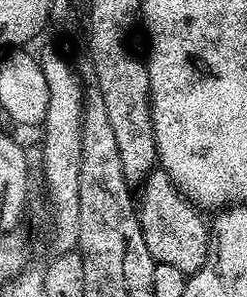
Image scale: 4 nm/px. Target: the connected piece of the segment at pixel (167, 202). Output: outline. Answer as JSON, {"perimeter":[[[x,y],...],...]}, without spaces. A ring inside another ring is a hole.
{"perimeter":[[[160,167],[146,176],[140,189],[142,194],[139,192],[136,197],[138,222],[142,228],[144,243],[148,243],[148,251],[154,262],[169,263],[171,267],[176,267],[187,275],[200,271],[200,267],[206,265],[206,257],[210,254],[212,233],[198,206],[192,204],[174,186],[174,180]]]}

